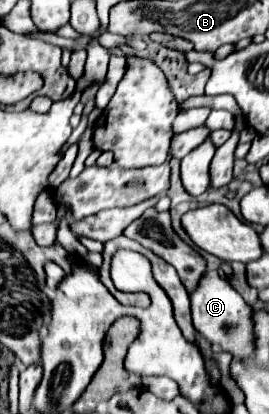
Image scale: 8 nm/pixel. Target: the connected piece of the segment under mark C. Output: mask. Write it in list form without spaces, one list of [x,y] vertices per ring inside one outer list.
[[[207,270],[197,284],[197,290],[189,294],[191,318],[195,330],[205,336],[211,344],[219,344],[225,352],[233,356],[247,358],[253,354],[253,320],[251,306],[241,298],[241,294],[217,274],[217,270]]]

